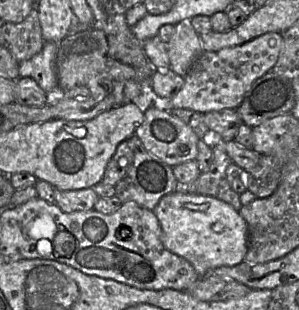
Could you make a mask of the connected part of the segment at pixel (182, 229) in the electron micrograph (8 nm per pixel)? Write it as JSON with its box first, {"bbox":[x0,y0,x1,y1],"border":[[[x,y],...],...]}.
{"bbox":[153,191,249,277],"border":[[[175,191],[164,196],[153,212],[160,223],[161,240],[166,249],[187,260],[200,277],[215,268],[236,266],[244,261],[249,248],[249,230],[244,218],[230,204],[210,196]]]}

